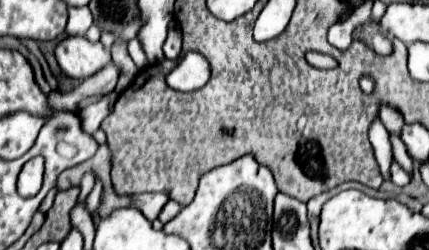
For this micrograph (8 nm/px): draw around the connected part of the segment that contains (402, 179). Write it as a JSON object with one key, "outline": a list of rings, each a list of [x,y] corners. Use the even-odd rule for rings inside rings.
{"outline":[[[396,160],[392,162],[392,168],[390,168],[390,172],[392,172],[392,182],[394,182],[396,186],[400,186],[400,188],[402,188],[402,186],[406,186],[406,184],[410,182],[408,174],[406,174],[406,172],[400,168],[400,164],[398,164]]]}

